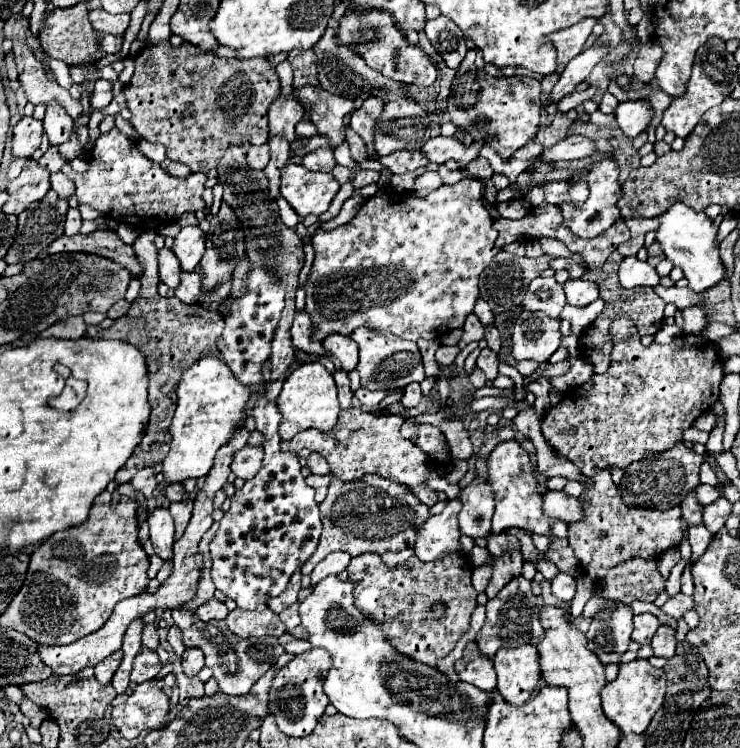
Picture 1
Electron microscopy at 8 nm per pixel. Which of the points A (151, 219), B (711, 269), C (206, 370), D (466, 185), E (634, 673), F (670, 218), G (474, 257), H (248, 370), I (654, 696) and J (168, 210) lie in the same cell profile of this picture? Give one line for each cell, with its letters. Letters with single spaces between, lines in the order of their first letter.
A J
B F
C
D G
E I
H

